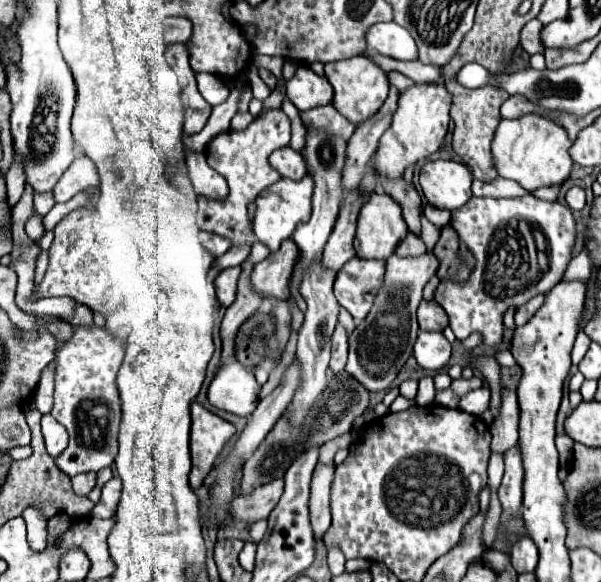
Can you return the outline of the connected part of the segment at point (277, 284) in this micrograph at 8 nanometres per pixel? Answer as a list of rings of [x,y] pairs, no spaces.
[[[284,240],[278,252],[272,252],[266,260],[254,266],[252,286],[262,296],[286,300],[290,296],[290,276],[294,272],[296,262],[298,248],[294,248],[294,240]]]

